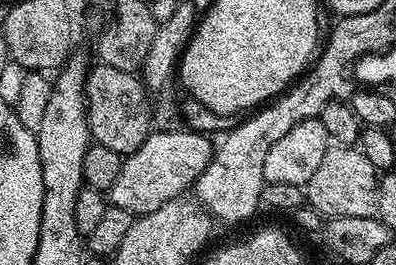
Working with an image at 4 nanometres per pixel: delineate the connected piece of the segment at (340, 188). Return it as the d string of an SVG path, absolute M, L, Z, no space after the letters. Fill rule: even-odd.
M333 143L326 150L318 170L306 185L306 204L321 213L324 218L366 218L378 213L380 176L377 168L360 152L359 147Z

